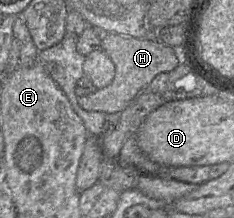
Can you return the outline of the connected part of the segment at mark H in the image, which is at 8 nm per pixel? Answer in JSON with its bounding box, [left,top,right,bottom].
[77,31,179,113]

